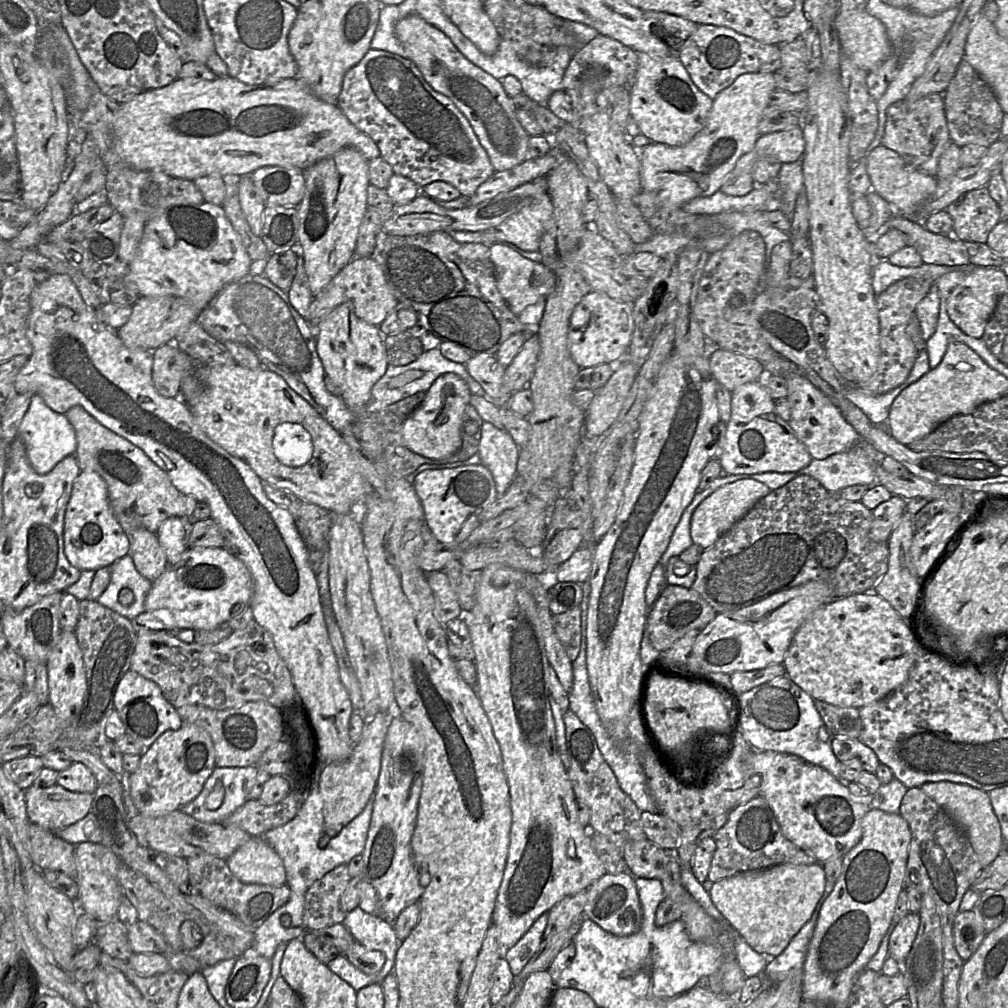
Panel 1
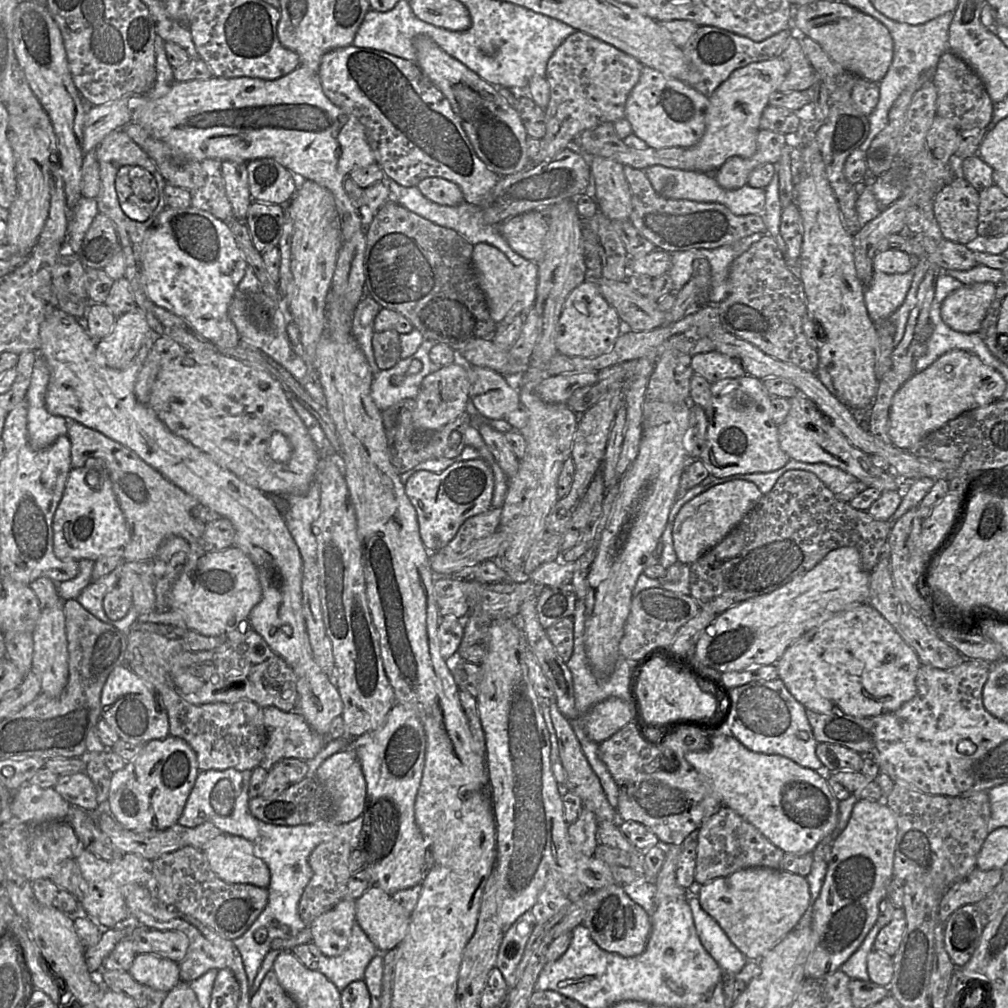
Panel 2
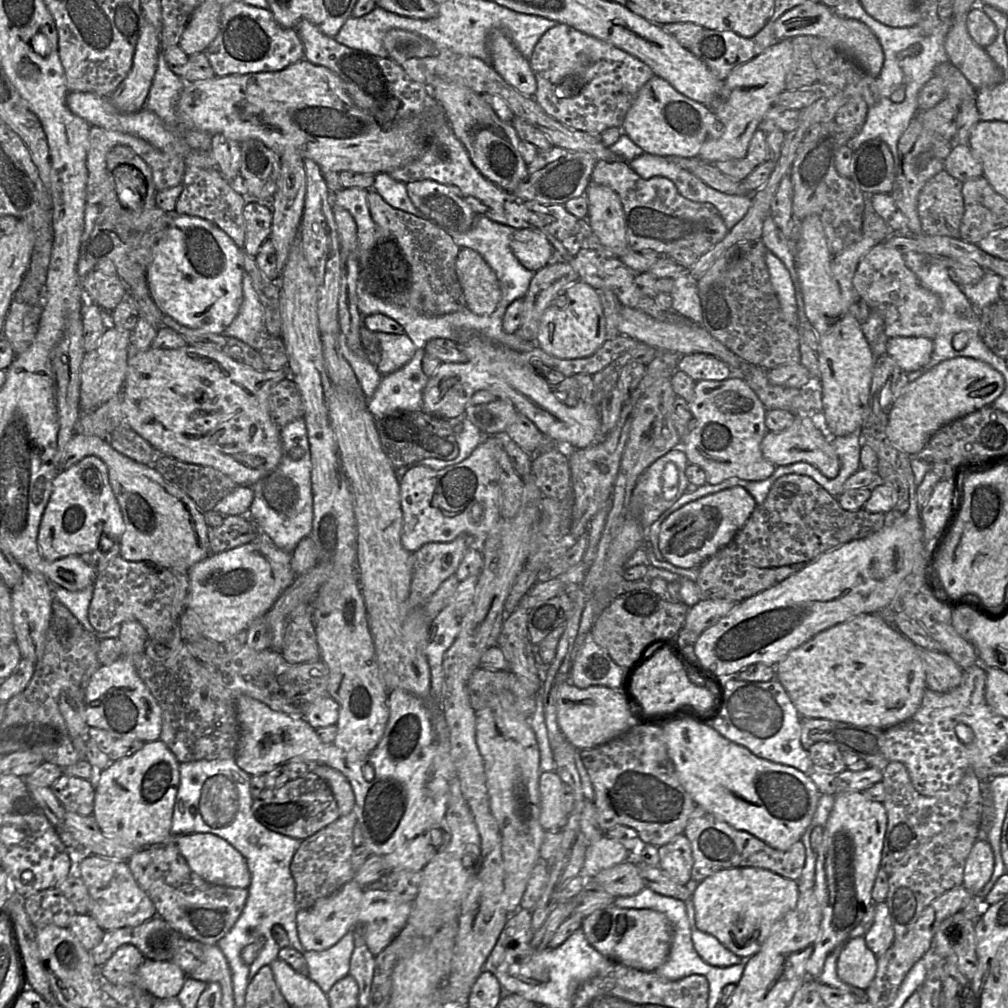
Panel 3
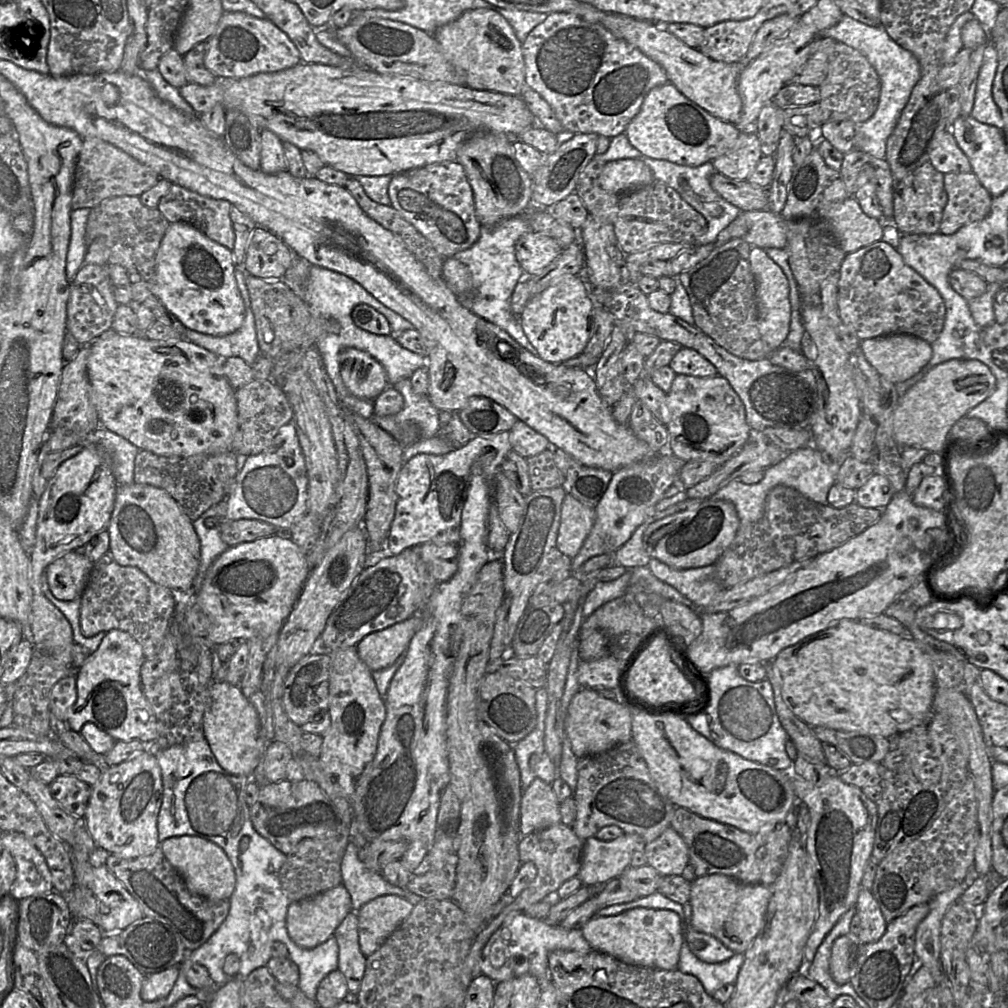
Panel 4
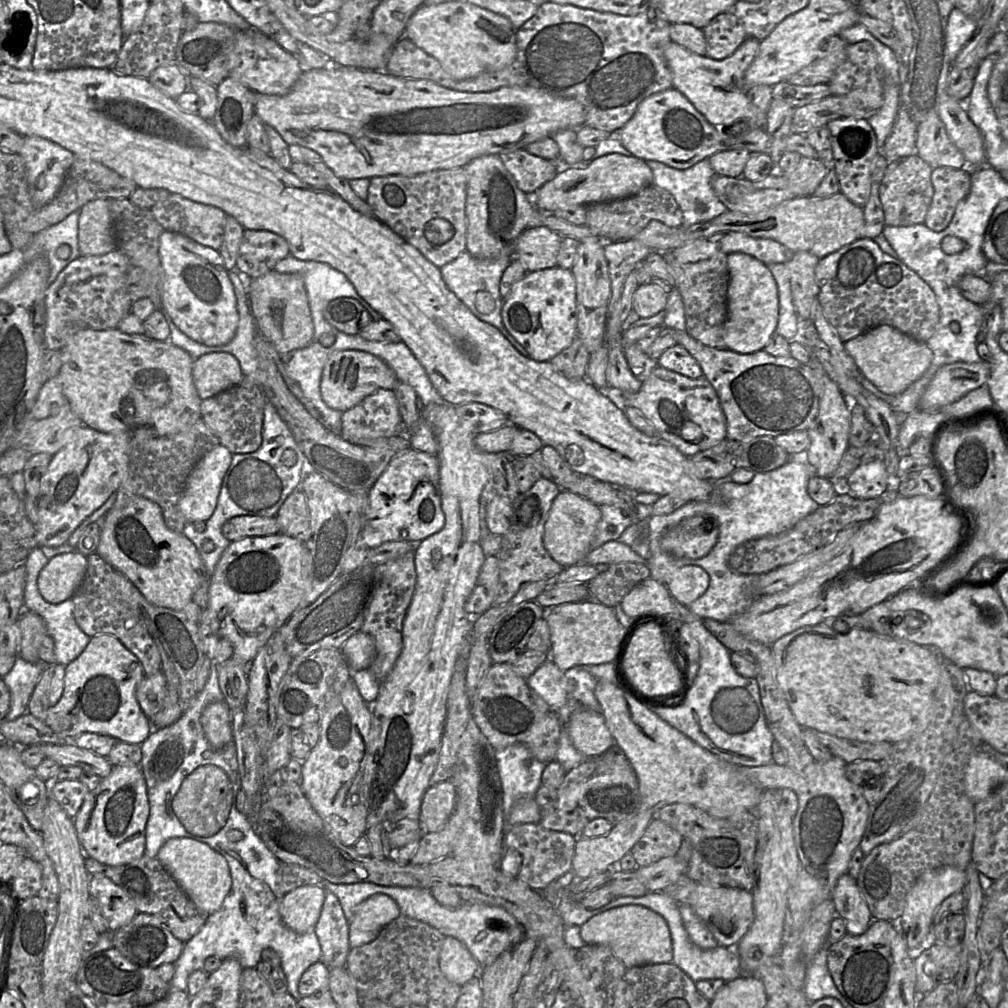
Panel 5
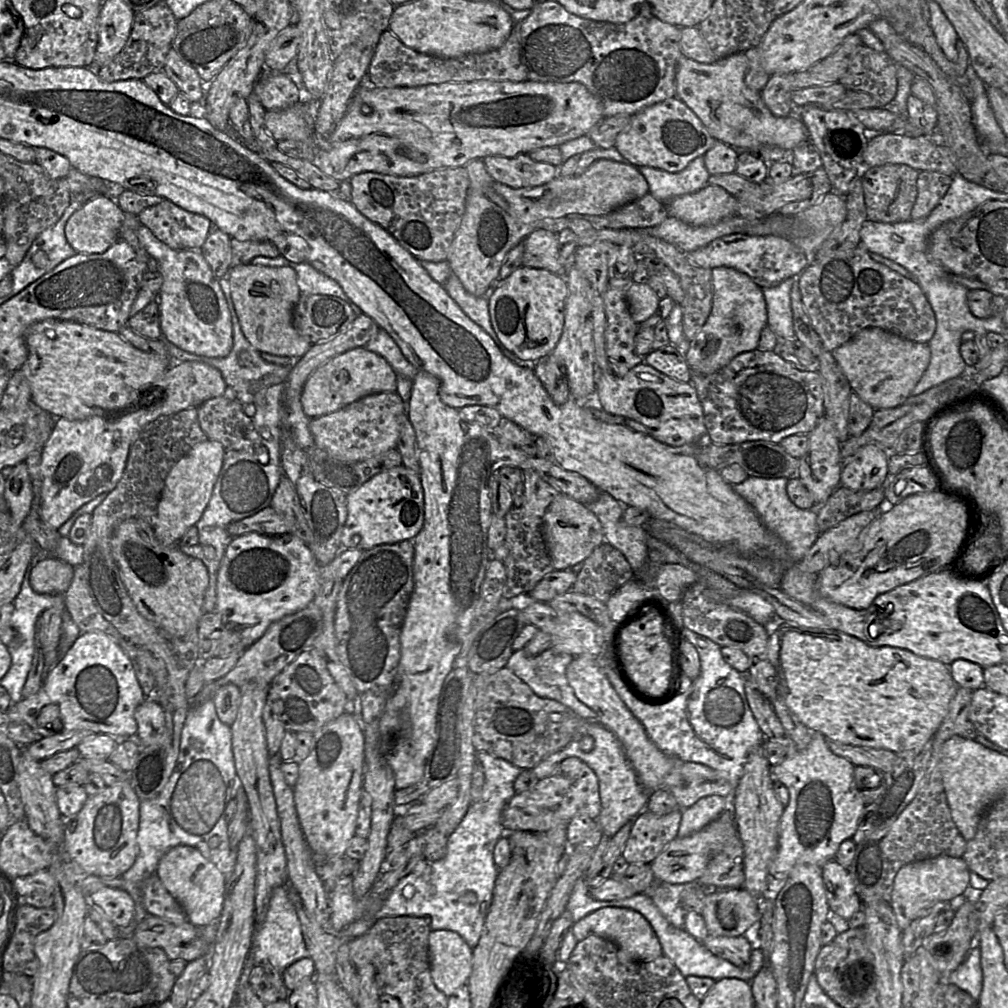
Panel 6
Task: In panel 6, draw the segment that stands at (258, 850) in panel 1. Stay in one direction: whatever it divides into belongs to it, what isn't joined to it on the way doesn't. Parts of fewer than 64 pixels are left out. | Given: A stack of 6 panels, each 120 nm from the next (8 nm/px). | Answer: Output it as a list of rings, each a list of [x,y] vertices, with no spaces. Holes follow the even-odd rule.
[[[178,845],[170,849],[159,861],[157,875],[186,913],[188,921],[201,928],[220,917],[225,894],[225,876],[216,866],[191,846]]]

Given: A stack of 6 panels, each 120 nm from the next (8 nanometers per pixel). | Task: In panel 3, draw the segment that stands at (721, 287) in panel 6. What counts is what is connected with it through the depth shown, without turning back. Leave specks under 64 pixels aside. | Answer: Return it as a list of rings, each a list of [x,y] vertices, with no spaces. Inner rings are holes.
[[[769,250],[766,252],[765,262],[772,286],[780,303],[783,317],[789,324],[797,326],[797,302],[791,275],[781,259]]]

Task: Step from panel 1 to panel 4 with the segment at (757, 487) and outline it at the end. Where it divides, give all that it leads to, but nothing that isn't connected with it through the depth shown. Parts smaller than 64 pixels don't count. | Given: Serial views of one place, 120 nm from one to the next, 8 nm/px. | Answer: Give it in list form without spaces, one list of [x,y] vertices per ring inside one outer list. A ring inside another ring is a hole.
[[[706,500],[687,510],[648,525],[643,542],[651,558],[676,568],[690,569],[715,564],[740,528],[735,505],[728,500]]]

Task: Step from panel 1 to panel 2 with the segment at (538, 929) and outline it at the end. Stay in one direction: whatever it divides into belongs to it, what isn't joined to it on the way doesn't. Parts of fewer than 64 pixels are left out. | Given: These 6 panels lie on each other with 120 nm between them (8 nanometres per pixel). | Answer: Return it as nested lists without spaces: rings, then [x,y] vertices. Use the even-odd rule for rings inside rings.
[[[528,910],[504,933],[495,967],[502,973],[508,989],[516,984],[516,971],[522,960],[527,941],[536,924],[536,917]]]

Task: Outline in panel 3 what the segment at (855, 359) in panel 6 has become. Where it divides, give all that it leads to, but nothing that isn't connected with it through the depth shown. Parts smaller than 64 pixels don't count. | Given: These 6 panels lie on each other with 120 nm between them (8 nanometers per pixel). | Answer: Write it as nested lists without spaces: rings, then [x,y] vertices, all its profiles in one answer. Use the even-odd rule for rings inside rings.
[[[891,337],[886,353],[907,373],[924,368],[931,360],[934,340],[926,337]]]

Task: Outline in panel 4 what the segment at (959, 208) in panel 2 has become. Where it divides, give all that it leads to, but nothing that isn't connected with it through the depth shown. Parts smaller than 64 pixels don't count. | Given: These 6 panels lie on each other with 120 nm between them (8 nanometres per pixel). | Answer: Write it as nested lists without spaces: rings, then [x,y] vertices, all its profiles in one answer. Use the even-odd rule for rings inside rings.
[[[926,162],[904,178],[894,190],[891,222],[902,234],[940,233],[943,210],[948,196],[944,188],[944,174]]]

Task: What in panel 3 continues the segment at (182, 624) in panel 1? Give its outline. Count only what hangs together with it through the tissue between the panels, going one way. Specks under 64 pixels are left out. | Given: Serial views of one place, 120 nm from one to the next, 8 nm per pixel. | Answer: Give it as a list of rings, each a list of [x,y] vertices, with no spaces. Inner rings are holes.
[[[268,537],[230,550],[210,554],[187,572],[189,589],[186,609],[195,616],[203,637],[223,644],[266,615],[296,576],[291,567],[291,553],[278,548]]]

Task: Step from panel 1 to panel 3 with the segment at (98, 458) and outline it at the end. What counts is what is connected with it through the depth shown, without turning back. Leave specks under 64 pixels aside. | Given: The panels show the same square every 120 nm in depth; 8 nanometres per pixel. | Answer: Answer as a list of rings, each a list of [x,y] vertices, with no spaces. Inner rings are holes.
[[[75,433],[59,460],[60,471],[89,455],[99,457],[107,465],[110,483],[121,507],[125,531],[119,539],[119,556],[180,573],[188,572],[195,563],[210,555],[209,527],[194,500],[168,483],[152,466],[138,463],[115,450],[107,439]]]

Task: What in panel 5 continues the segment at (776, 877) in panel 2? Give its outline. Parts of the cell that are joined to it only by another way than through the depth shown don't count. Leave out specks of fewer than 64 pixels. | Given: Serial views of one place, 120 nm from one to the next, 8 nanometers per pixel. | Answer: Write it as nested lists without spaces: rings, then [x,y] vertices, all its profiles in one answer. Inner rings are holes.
[[[697,884],[696,890],[692,893],[692,909],[719,946],[723,947],[735,948],[754,921],[752,891],[740,888]]]

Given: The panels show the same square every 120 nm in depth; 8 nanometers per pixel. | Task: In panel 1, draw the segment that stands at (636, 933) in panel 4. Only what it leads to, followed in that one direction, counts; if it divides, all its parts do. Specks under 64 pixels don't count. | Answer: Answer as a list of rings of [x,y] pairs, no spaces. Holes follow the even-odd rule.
[[[606,872],[587,889],[583,916],[615,936],[635,934],[641,926],[642,911],[634,879],[629,872],[620,874]]]

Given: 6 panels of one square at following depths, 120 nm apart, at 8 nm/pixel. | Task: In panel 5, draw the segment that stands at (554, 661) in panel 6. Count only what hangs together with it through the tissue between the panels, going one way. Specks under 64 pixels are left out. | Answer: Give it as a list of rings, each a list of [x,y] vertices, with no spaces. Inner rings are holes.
[[[545,661],[526,681],[532,692],[538,694],[553,710],[558,710],[569,699],[575,699],[581,707],[600,710],[595,696],[598,680],[587,670],[589,666],[575,666],[561,670],[553,661]]]

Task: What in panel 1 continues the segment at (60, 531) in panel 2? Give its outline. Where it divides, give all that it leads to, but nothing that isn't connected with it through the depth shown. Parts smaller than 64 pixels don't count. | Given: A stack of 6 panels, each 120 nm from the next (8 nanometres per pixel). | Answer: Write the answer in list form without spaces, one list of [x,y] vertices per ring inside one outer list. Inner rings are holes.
[[[81,471],[73,483],[64,516],[64,553],[79,570],[96,571],[129,554],[130,539],[114,516],[108,488],[98,473]]]

